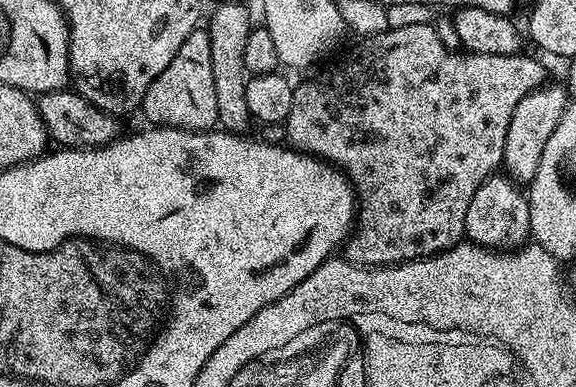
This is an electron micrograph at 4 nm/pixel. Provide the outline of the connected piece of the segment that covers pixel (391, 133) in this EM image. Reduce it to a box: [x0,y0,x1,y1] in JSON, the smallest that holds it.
[283,23,541,268]

